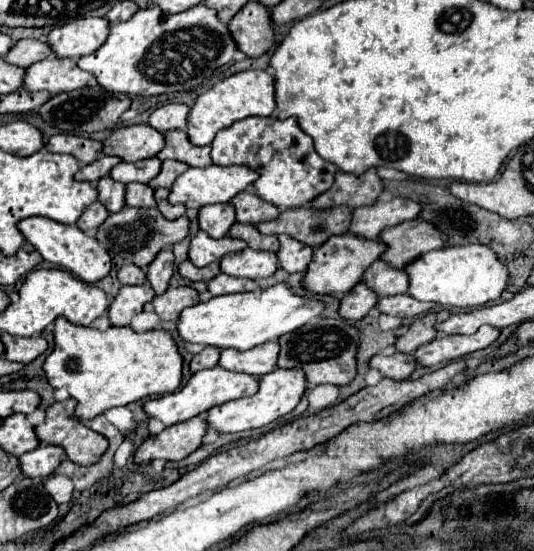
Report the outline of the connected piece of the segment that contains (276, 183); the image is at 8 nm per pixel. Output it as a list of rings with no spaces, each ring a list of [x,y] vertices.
[[[247,117],[239,123],[233,123],[231,127],[219,131],[213,139],[211,159],[215,165],[247,165],[257,171],[257,195],[279,209],[309,205],[317,195],[331,187],[337,173],[333,163],[327,163],[317,155],[311,137],[299,129],[295,117],[283,121],[275,117]]]

